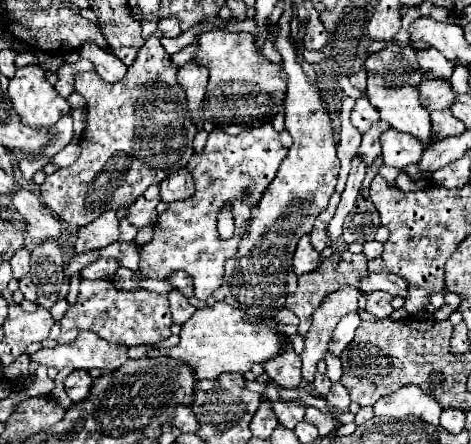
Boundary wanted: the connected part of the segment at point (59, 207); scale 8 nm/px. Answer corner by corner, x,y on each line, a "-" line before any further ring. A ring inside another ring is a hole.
149,37
139,49
137,59
129,65
127,75
117,83
103,81
97,71
81,71
75,75
75,89
87,101
87,127
79,139
81,155
71,167
61,167
53,175
47,175
41,185
41,203
47,205
59,219
71,227
81,227
105,213
107,209
119,211
135,203
137,197
153,183
161,183
167,173
173,173
187,165
193,153
193,137
197,125
187,117
187,101
183,89
175,79
177,69
171,65
169,53
163,49
157,37

